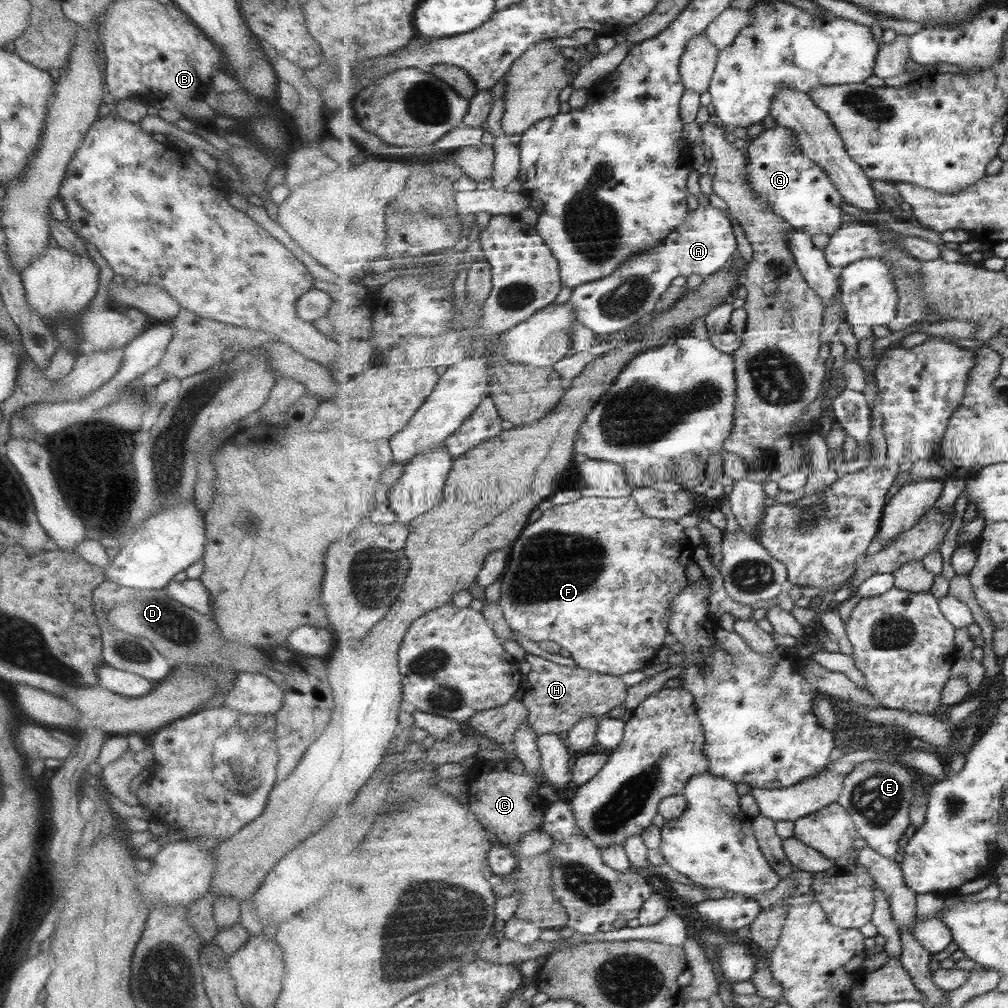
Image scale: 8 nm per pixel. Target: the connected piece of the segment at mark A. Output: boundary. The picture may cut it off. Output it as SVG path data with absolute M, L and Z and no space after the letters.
M709 204L698 206L695 211L689 211L687 221L677 227L659 247L634 256L611 276L575 288L568 302L574 305L577 321L593 330L597 336L610 335L651 314L660 296L678 276L715 275L727 268L736 254L737 238L733 221L719 208Z

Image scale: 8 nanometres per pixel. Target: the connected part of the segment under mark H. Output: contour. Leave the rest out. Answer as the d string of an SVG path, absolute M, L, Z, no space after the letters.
M526 653L525 660L530 663L531 671L527 674L528 687L525 689L522 698L523 704L529 708L529 724L537 734L557 733L566 735L581 721L587 717L602 719L617 706L625 705L628 698L627 684L621 680L620 676L601 674L593 672L579 666L565 666L546 658Z

